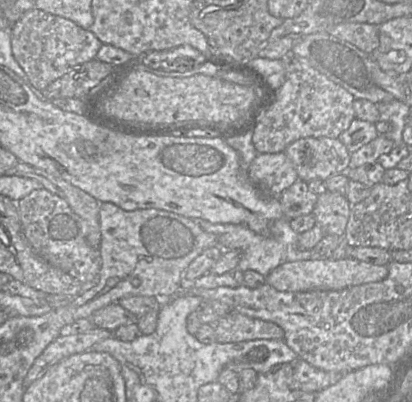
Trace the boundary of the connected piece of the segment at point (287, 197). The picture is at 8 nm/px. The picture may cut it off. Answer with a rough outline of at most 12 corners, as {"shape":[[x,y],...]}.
{"shape":[[297,179],[279,197],[289,221],[313,212],[318,195]]}

